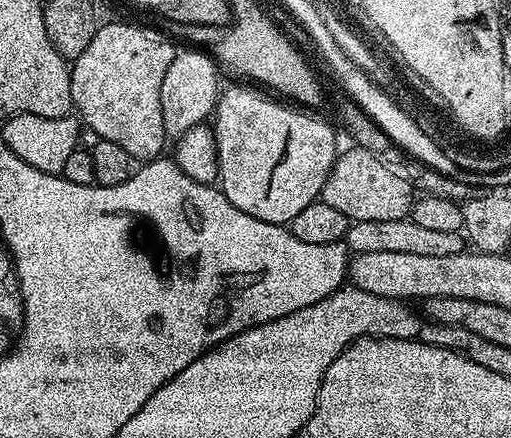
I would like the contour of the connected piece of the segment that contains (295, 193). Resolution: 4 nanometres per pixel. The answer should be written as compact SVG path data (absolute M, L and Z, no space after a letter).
M249 86L229 88L217 97L217 107L211 117L213 137L217 143L217 180L222 194L231 202L231 206L239 206L243 214L251 214L251 218L259 218L263 222L288 226L303 210L303 206L311 206L311 202L320 197L323 186L329 177L339 155L337 136L334 125L320 120L317 114L298 110L269 94L262 94Z

